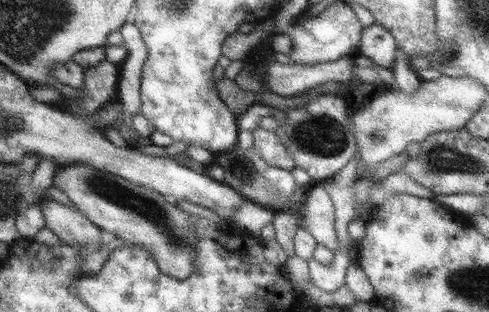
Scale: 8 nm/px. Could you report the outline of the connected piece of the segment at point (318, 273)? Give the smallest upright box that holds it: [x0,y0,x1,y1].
[307,242,351,293]

